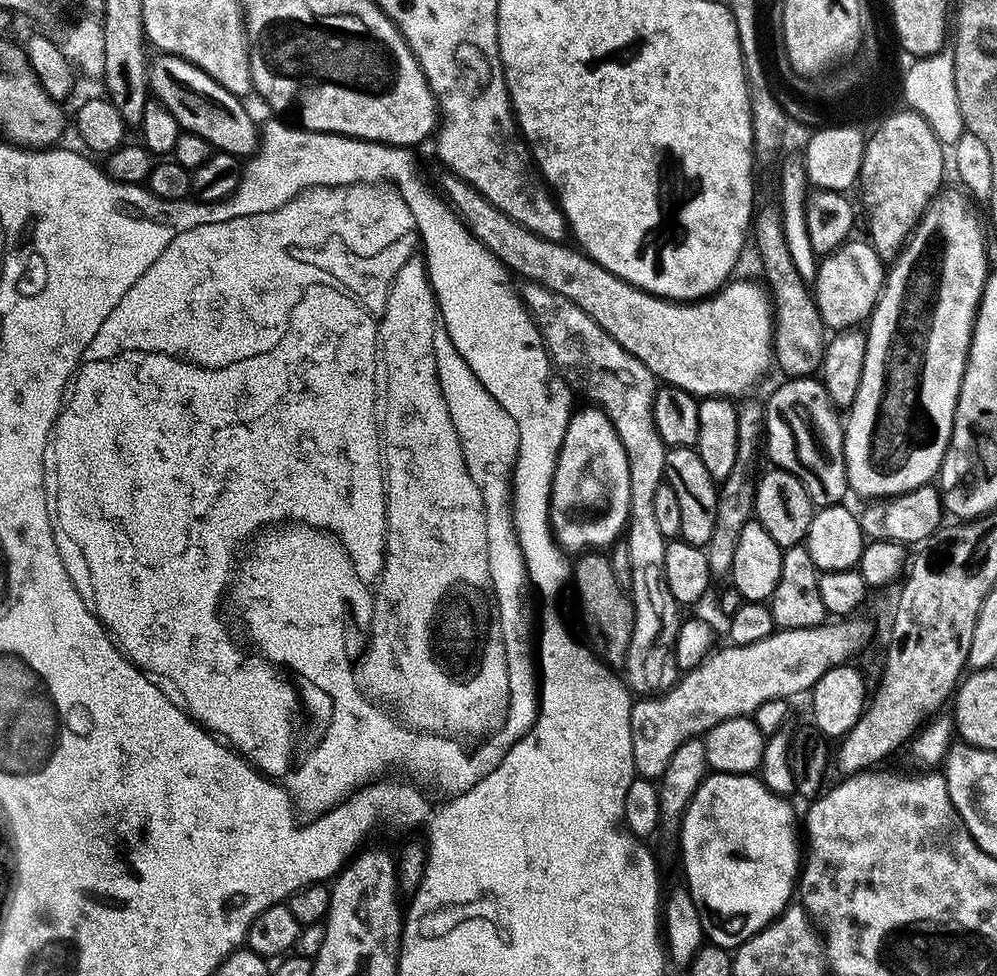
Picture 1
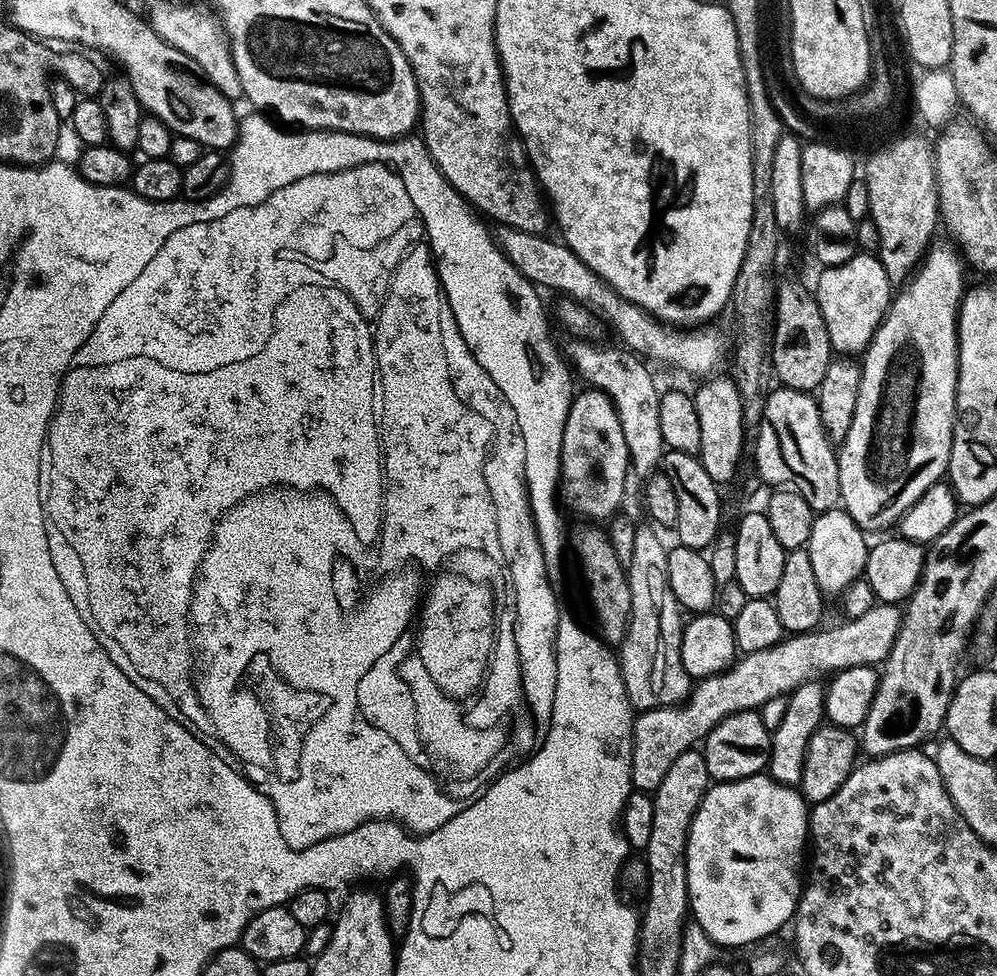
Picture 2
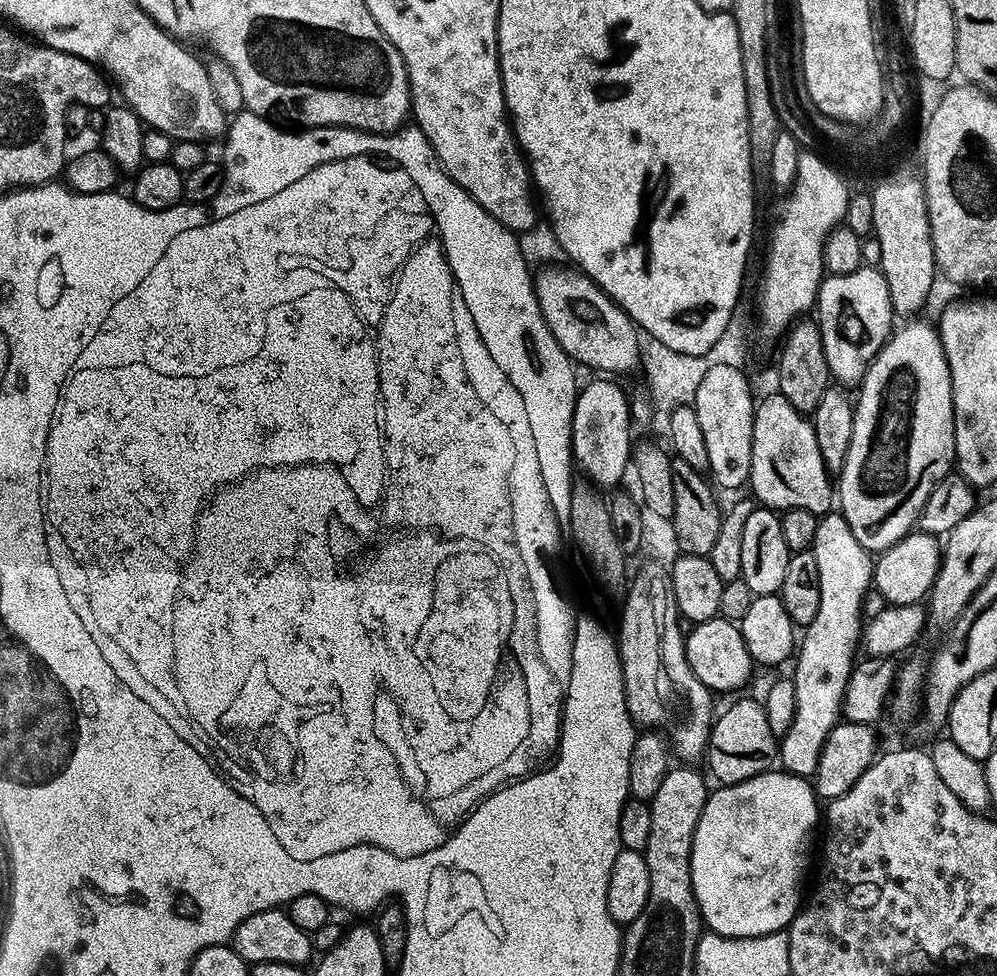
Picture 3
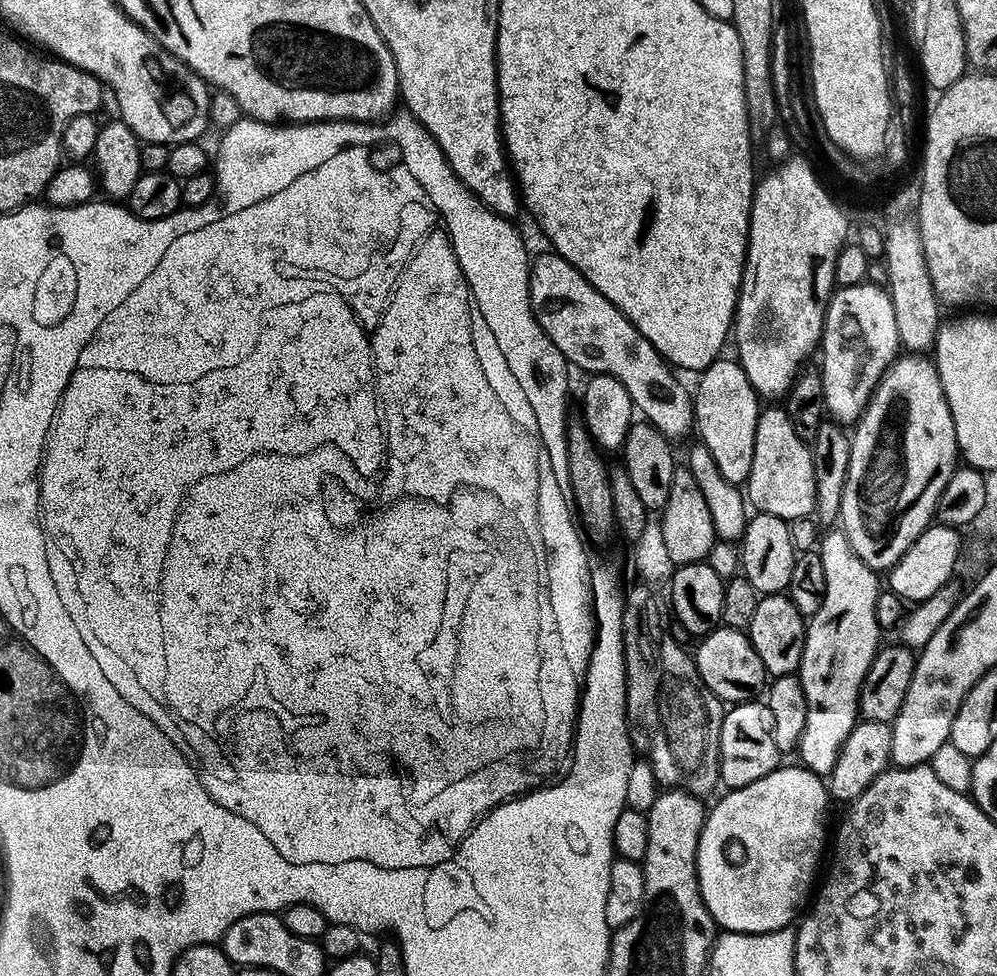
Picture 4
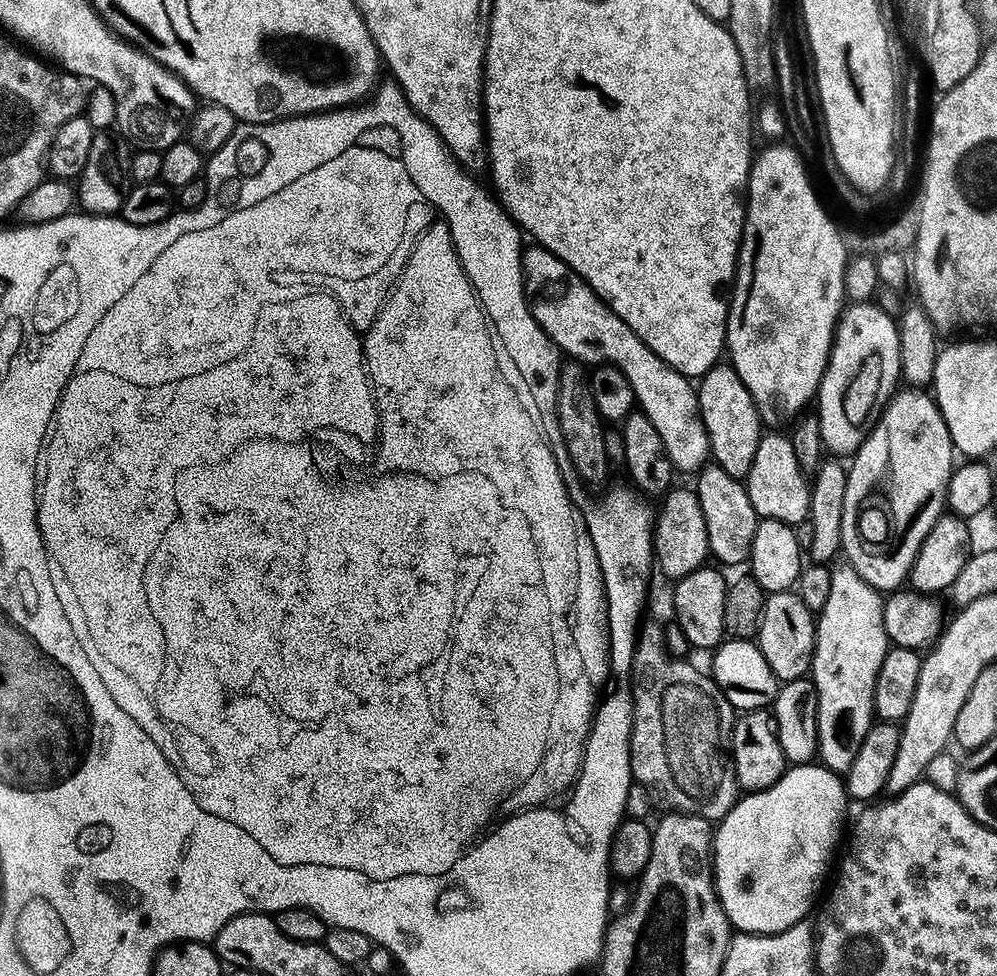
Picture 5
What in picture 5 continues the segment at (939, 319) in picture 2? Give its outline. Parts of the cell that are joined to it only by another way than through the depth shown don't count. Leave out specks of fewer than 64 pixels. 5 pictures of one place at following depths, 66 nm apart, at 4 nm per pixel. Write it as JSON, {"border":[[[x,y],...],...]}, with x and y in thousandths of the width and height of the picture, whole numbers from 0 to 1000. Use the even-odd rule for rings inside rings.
{"border":[[[906,400],[900,401],[895,409],[887,416],[881,432],[875,438],[870,449],[865,453],[865,457],[854,468],[853,478],[851,480],[851,493],[849,494],[849,514],[845,518],[845,555],[843,556],[846,569],[851,569],[850,577],[870,596],[874,602],[879,603],[884,609],[898,607],[912,593],[915,585],[915,577],[933,543],[941,536],[945,526],[949,520],[951,510],[951,495],[955,489],[957,478],[957,460],[953,441],[949,441],[949,432],[941,420],[938,409],[927,400]]]}

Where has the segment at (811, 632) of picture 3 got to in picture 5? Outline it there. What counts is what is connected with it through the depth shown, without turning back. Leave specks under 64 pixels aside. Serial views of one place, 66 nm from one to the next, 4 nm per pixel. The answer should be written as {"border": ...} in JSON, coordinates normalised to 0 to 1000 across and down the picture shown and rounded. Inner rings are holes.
{"border":[[[841,580],[835,582],[835,591],[832,592],[832,613],[828,613],[828,621],[817,632],[818,638],[818,661],[815,663],[814,680],[812,685],[812,696],[814,702],[818,705],[818,740],[819,740],[819,756],[818,769],[820,772],[821,782],[826,786],[840,793],[850,792],[851,787],[857,781],[857,777],[861,773],[861,768],[865,764],[865,760],[869,756],[869,752],[874,748],[877,741],[877,726],[875,716],[877,715],[877,703],[879,702],[879,692],[885,682],[885,674],[889,674],[893,663],[893,657],[886,643],[886,621],[888,612],[879,603],[874,602],[866,594],[866,592],[857,585],[853,580]]]}

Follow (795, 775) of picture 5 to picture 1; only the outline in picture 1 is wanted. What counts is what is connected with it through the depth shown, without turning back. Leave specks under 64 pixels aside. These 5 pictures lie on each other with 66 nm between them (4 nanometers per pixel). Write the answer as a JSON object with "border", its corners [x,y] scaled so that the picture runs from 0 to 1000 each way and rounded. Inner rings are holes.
{"border":[[[714,791],[707,795],[700,805],[700,809],[696,809],[696,814],[690,819],[686,836],[682,840],[682,851],[680,853],[682,873],[686,876],[686,898],[690,901],[688,909],[691,916],[694,917],[698,931],[702,933],[702,948],[706,950],[707,960],[722,971],[736,973],[741,967],[748,965],[756,957],[760,957],[772,944],[777,943],[790,929],[799,913],[800,894],[804,889],[804,869],[803,866],[802,869],[798,866],[798,836],[794,833],[794,828],[789,824],[790,822],[787,817],[781,816],[779,811],[770,808],[761,794],[736,791]]]}

